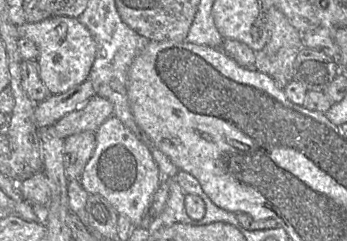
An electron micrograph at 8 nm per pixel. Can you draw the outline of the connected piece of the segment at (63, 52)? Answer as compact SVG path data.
M64 16L53 17L41 22L16 25L16 29L17 38L30 40L37 46L39 54L36 61L39 67L39 75L51 95L65 93L88 80L90 70L96 57L97 44L87 27L80 23L77 18Z

